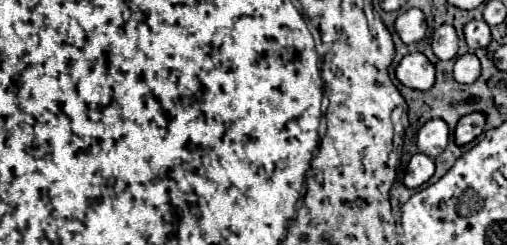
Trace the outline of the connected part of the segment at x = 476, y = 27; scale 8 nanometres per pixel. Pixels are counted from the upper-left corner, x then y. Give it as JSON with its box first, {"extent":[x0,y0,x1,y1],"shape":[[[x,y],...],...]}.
{"extent":[464,20,490,50],"shape":[[[470,20],[466,26],[464,26],[464,40],[466,44],[476,50],[476,48],[486,48],[488,42],[490,42],[490,28],[484,20]]]}

